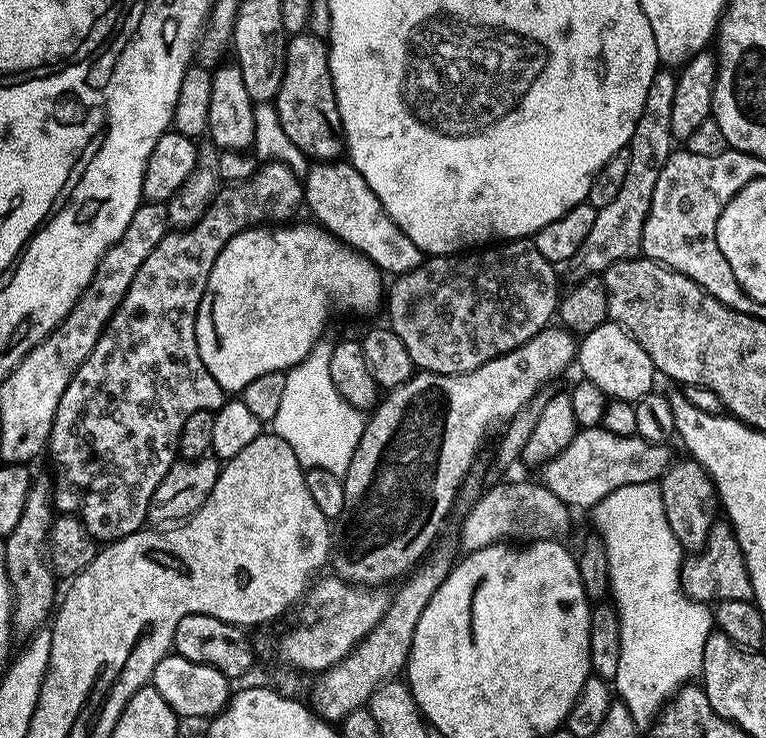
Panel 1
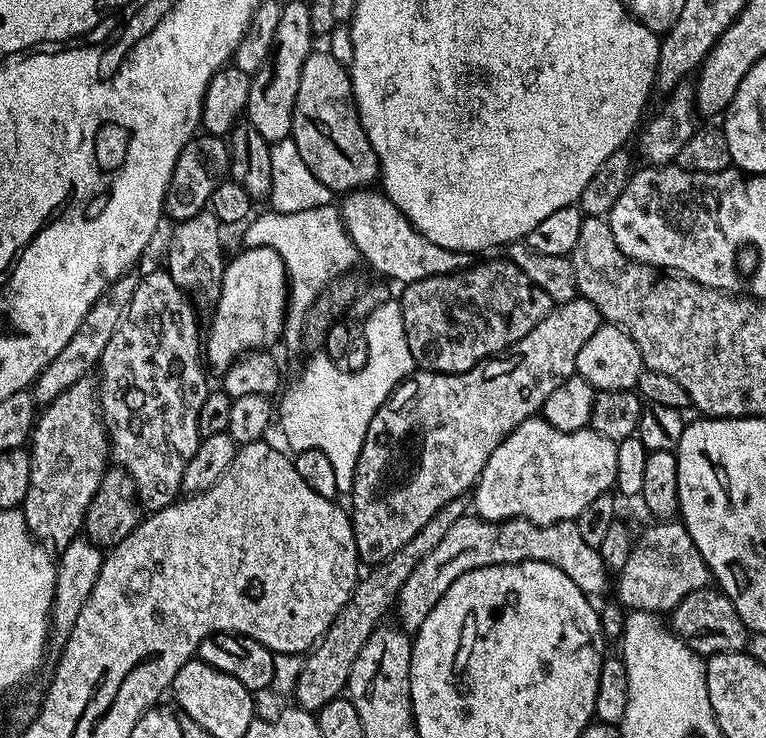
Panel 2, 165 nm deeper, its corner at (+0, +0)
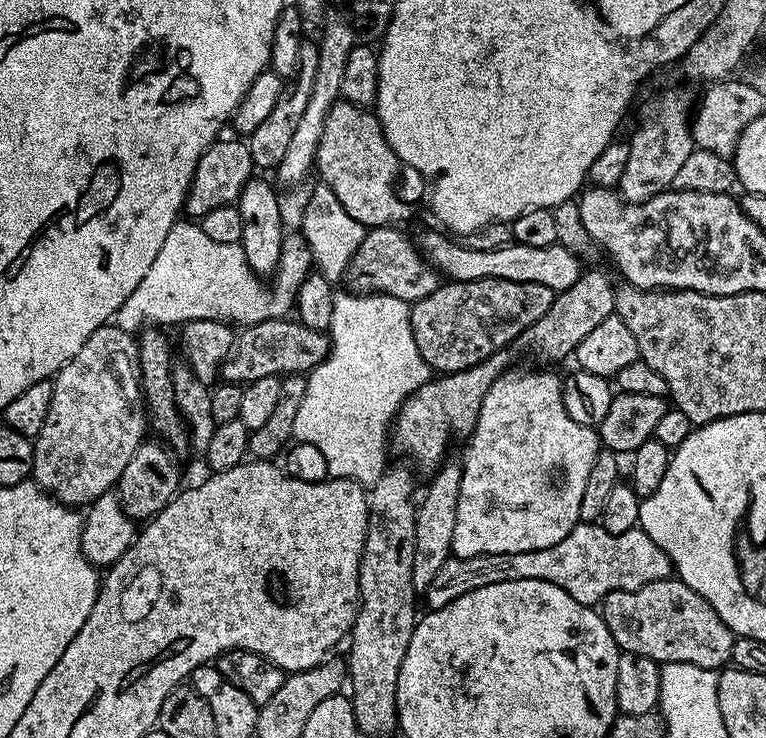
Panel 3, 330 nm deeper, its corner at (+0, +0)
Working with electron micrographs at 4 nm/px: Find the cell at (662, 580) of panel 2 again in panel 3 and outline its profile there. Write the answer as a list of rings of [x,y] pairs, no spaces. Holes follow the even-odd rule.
[[[577,522],[570,530],[570,534],[562,538],[562,542],[554,546],[546,546],[546,550],[530,550],[522,554],[482,554],[474,558],[448,559],[442,566],[442,570],[438,570],[434,582],[430,582],[426,593],[427,607],[429,609],[441,608],[470,590],[478,590],[478,586],[494,586],[494,582],[510,582],[518,578],[538,578],[546,582],[554,582],[554,586],[562,586],[562,590],[566,590],[566,594],[570,594],[574,602],[596,606],[603,601],[606,594],[614,590],[638,590],[650,582],[669,579],[673,572],[670,558],[664,553],[662,546],[658,546],[658,542],[654,542],[654,538],[650,538],[650,534],[646,534],[643,528],[637,526],[624,534],[611,536],[599,523]]]

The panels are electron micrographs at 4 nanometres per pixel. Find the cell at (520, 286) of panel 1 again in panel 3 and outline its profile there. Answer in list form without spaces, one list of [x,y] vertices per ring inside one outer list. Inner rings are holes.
[[[482,278],[481,280],[453,280],[444,282],[439,288],[434,290],[432,294],[422,298],[420,301],[411,305],[412,310],[412,333],[414,334],[414,342],[418,342],[418,354],[422,354],[422,358],[428,364],[428,367],[440,374],[450,372],[461,372],[475,364],[481,364],[483,360],[487,360],[489,356],[495,352],[507,349],[508,343],[515,341],[517,338],[527,332],[530,326],[534,326],[534,322],[538,322],[538,318],[542,318],[542,314],[546,314],[546,310],[550,310],[550,306],[554,302],[556,293],[550,290],[550,286],[538,286],[537,284],[523,284],[522,282],[506,282],[498,278]]]

